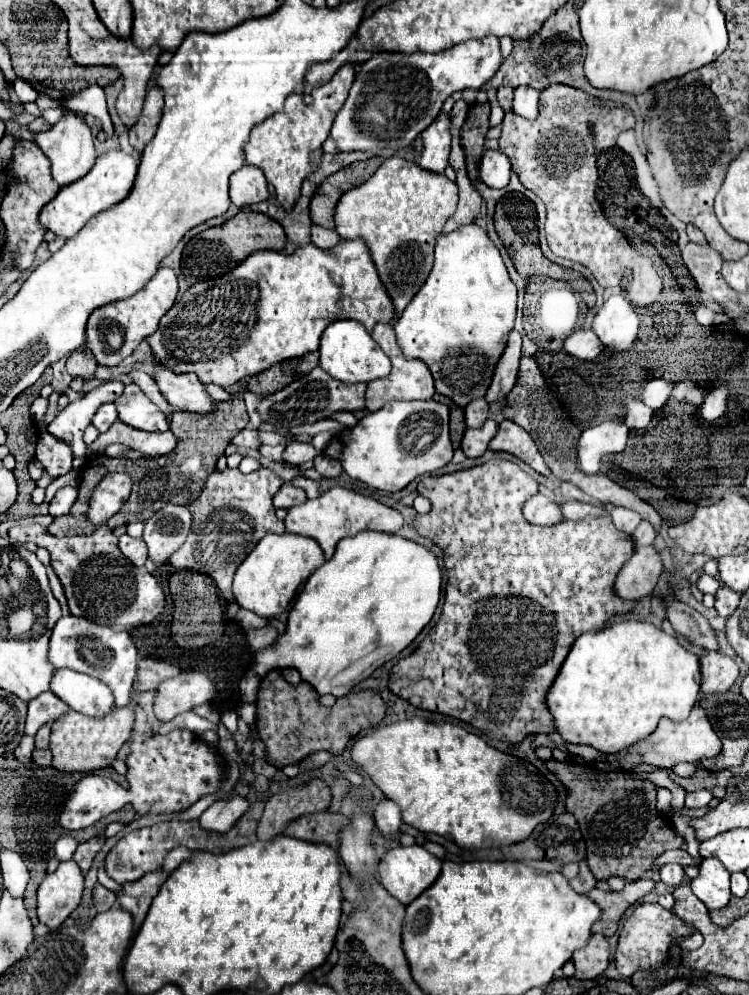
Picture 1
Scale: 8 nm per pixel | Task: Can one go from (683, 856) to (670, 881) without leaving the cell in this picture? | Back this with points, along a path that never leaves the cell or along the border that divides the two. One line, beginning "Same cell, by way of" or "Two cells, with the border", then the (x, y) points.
Two cells, with the border (659, 869), (663, 867), (663, 865), (669, 863), (679, 864), (684, 867)

